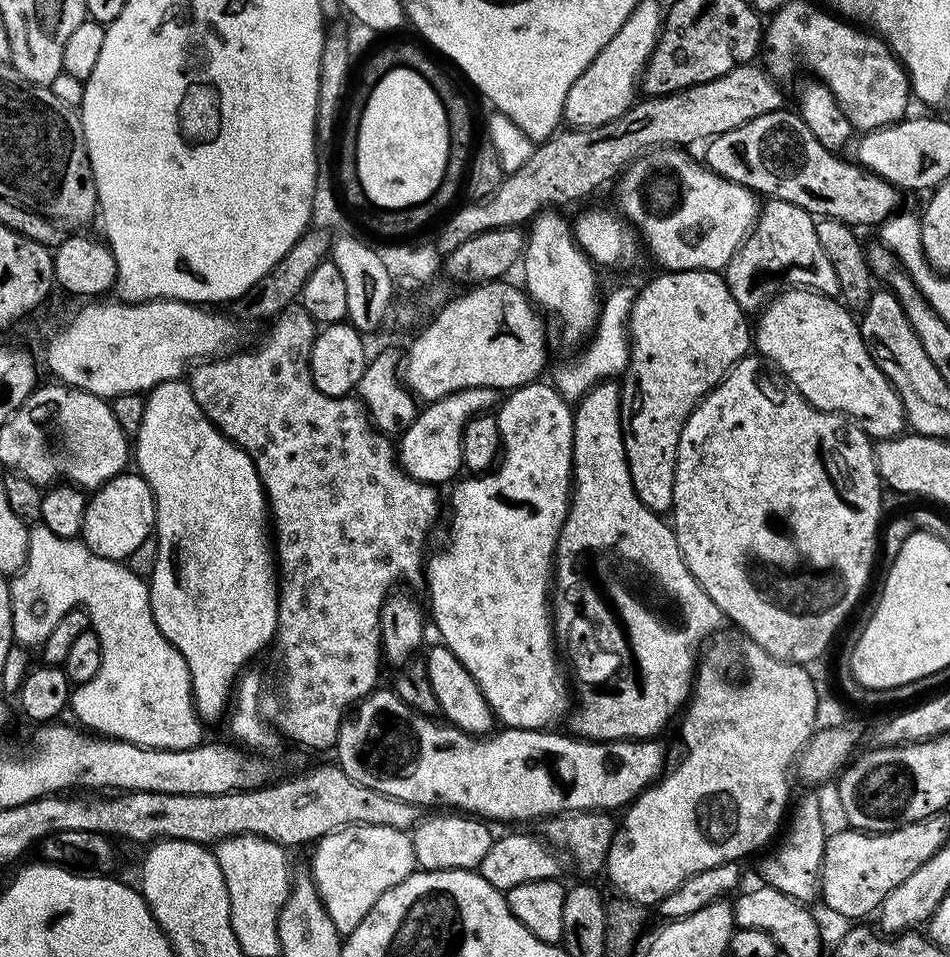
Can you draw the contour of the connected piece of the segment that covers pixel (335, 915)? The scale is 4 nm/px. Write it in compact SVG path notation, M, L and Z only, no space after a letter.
M352 824L349 828L339 828L337 832L317 840L311 852L310 875L316 883L320 901L342 934L355 930L374 902L378 902L386 890L398 886L398 882L412 875L417 867L411 835L390 826Z

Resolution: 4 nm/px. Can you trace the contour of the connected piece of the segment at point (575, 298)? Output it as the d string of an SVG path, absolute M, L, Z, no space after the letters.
M559 211L537 212L530 221L522 257L522 284L533 305L560 323L561 338L568 344L579 345L596 327L596 320L600 317L602 300L599 295L596 297L597 269L576 244L571 223L556 212Z

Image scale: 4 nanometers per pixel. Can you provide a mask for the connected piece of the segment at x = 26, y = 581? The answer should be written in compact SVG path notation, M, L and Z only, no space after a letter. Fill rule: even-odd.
M32 526L28 530L28 557L24 571L11 581L12 619L20 622L27 616L40 616L48 612L52 604L63 606L82 606L88 614L91 631L98 634L102 642L102 666L98 674L85 684L75 685L72 689L70 712L84 720L85 727L96 726L100 722L99 735L113 740L125 740L143 748L161 748L162 750L190 750L202 742L200 727L202 721L196 715L196 703L192 701L192 675L186 666L186 658L158 630L152 617L152 594L149 585L136 572L128 569L127 563L110 558L95 556L83 539L67 540L58 538L58 534ZM88 704L100 704L109 708L108 716L99 720L88 716Z

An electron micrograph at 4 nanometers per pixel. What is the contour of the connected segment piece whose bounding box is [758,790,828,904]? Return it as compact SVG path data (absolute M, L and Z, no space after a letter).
M808 790L808 793L799 798L798 804L793 805L786 826L786 836L782 836L780 846L758 864L758 874L765 887L774 888L803 904L813 903L817 899L822 854L828 837L828 829L826 830L822 818L822 804L814 792L817 791Z

